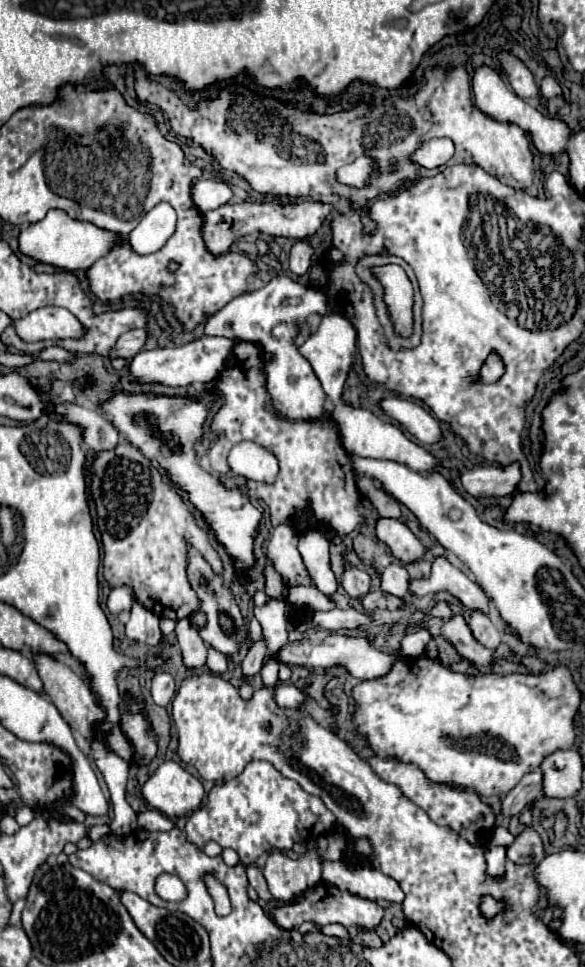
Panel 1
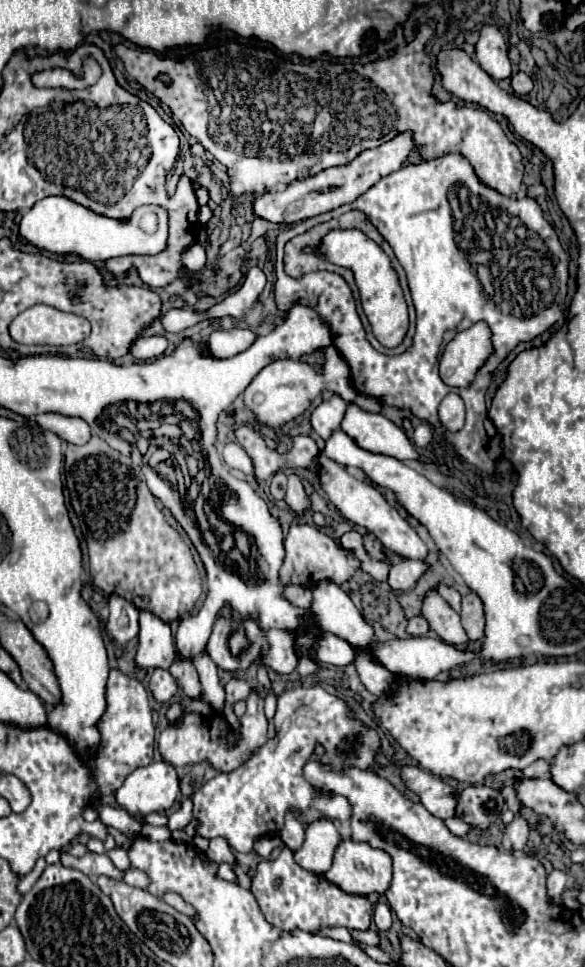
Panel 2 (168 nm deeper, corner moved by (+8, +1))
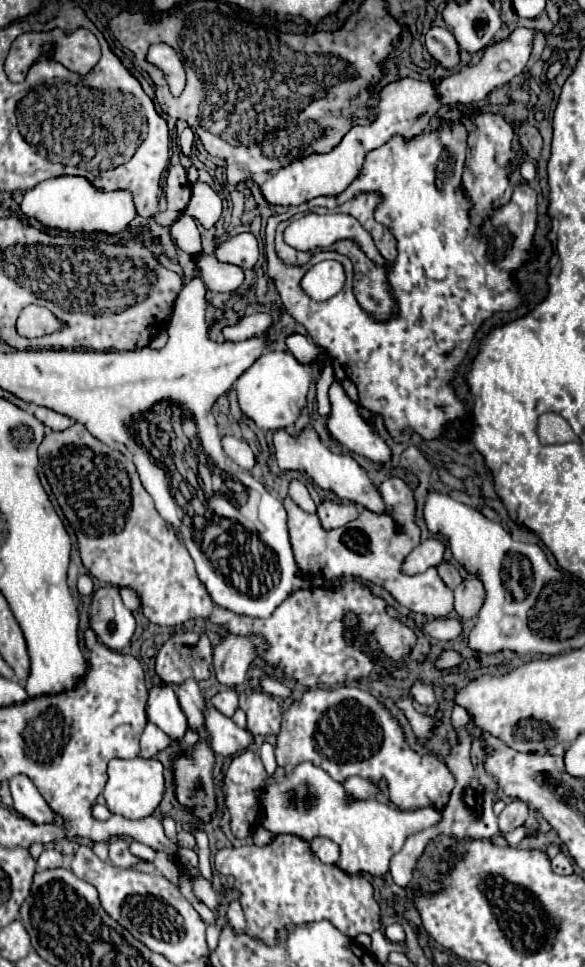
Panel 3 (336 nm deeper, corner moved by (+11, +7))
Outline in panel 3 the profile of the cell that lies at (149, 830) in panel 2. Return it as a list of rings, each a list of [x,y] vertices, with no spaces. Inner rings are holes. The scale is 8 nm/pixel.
[[[141,756],[131,758],[131,760],[115,758],[115,760],[111,760],[107,774],[109,774],[109,780],[103,790],[103,796],[107,800],[107,808],[115,814],[129,818],[129,820],[141,820],[141,818],[151,816],[165,794],[163,764],[157,758],[149,758],[149,760],[145,760]]]

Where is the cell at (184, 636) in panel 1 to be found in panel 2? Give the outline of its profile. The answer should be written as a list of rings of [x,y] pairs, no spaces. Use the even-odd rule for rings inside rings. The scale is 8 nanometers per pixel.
[[[178,658],[174,660],[174,664],[170,666],[170,672],[172,676],[176,676],[178,684],[182,686],[182,692],[184,696],[192,698],[192,700],[198,700],[202,690],[200,690],[200,680],[198,680],[198,672],[194,668],[194,664],[188,660],[188,658]]]

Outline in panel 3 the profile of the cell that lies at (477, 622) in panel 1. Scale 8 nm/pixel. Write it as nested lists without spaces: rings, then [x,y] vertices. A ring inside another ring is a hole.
[[[479,578],[463,580],[455,590],[455,612],[461,620],[477,618],[485,600],[485,590]]]

